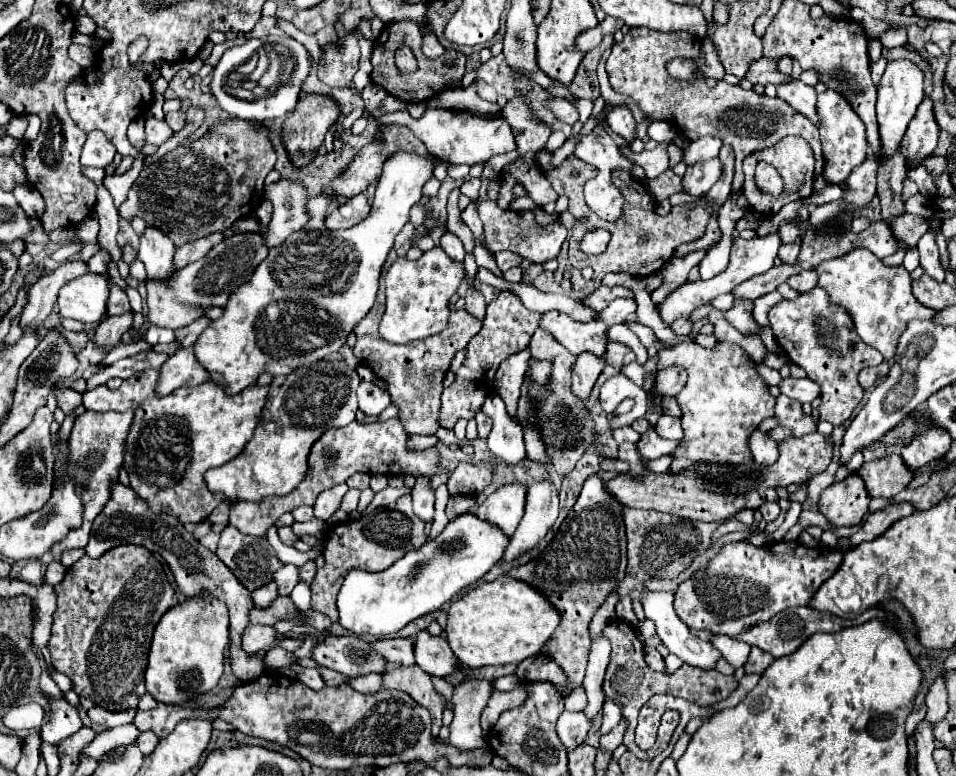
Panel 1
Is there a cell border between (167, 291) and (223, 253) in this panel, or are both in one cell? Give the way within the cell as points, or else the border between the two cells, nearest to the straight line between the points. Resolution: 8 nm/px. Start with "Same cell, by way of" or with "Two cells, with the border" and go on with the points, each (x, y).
Same cell, by way of (184, 292)

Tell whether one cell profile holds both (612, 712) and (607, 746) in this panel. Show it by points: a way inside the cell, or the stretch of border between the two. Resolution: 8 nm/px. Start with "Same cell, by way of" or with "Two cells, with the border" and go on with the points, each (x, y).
Two cells, with the border (601, 735), (608, 734), (608, 732), (610, 732), (610, 730), (613, 730), (616, 726), (618, 726), (618, 724), (620, 724), (620, 722), (623, 719)

